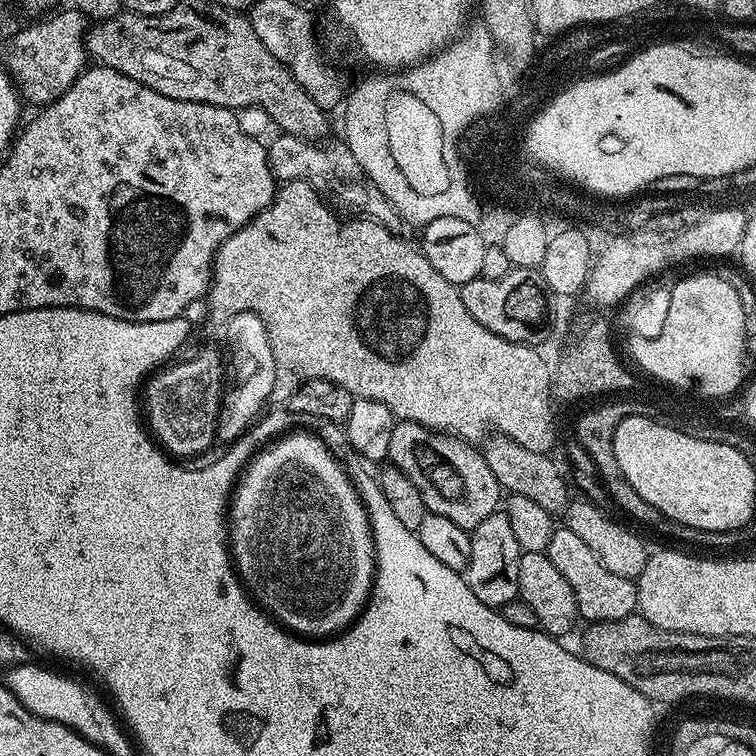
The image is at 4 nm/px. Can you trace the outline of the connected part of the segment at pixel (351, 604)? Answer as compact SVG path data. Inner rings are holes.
M297 431L297 436L284 434L252 457L247 468L239 477L230 500L230 555L235 571L246 585L247 591L258 601L261 609L267 610L283 627L308 638L328 638L347 629L359 617L368 603L374 583L374 545L372 525L368 522L368 511L360 499L355 484L352 483L345 465L316 436L307 431Z

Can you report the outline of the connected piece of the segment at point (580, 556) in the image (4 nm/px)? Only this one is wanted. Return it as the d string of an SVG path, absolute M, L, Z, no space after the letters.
M558 526L550 538L547 554L550 562L554 562L554 567L561 572L562 578L570 582L570 590L574 590L574 598L578 602L581 621L594 624L614 622L637 611L635 583L606 570L598 554L594 554L594 550L590 550L590 546L586 546L586 542L574 534L574 530Z

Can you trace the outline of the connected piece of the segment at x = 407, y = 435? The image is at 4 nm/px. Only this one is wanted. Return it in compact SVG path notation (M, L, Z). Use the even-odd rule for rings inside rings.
M402 420L396 423L390 434L388 460L414 482L428 512L442 514L442 518L450 518L450 522L455 522L458 526L469 530L476 528L482 518L490 518L490 514L501 507L502 489L498 478L494 478L490 466L486 466L483 451L475 443L459 440L456 436L442 432L433 432L431 428L423 428L421 424Z

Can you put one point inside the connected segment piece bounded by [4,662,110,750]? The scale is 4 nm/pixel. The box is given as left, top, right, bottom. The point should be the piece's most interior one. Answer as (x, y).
(47, 694)

